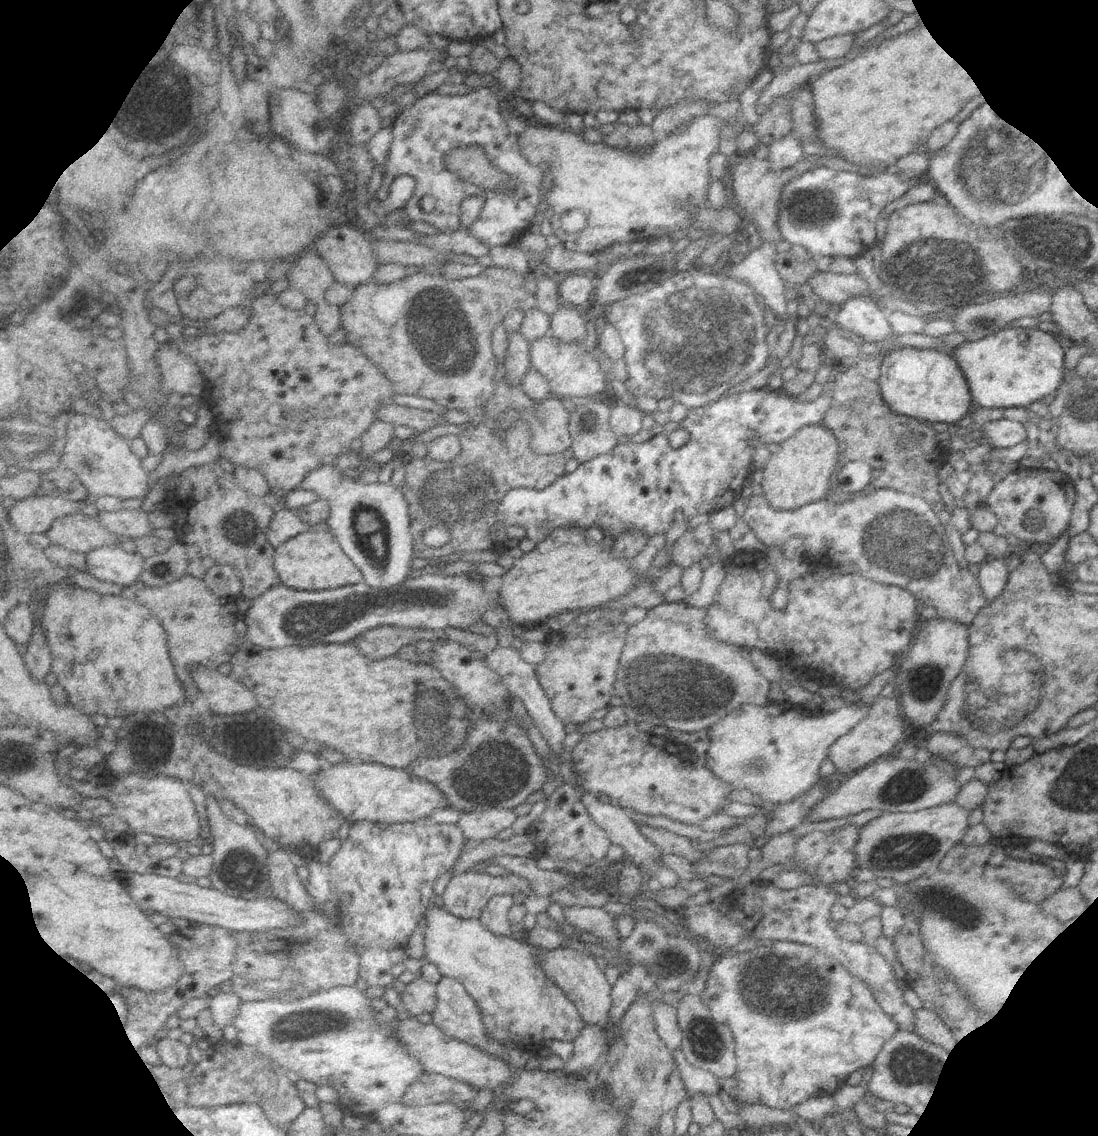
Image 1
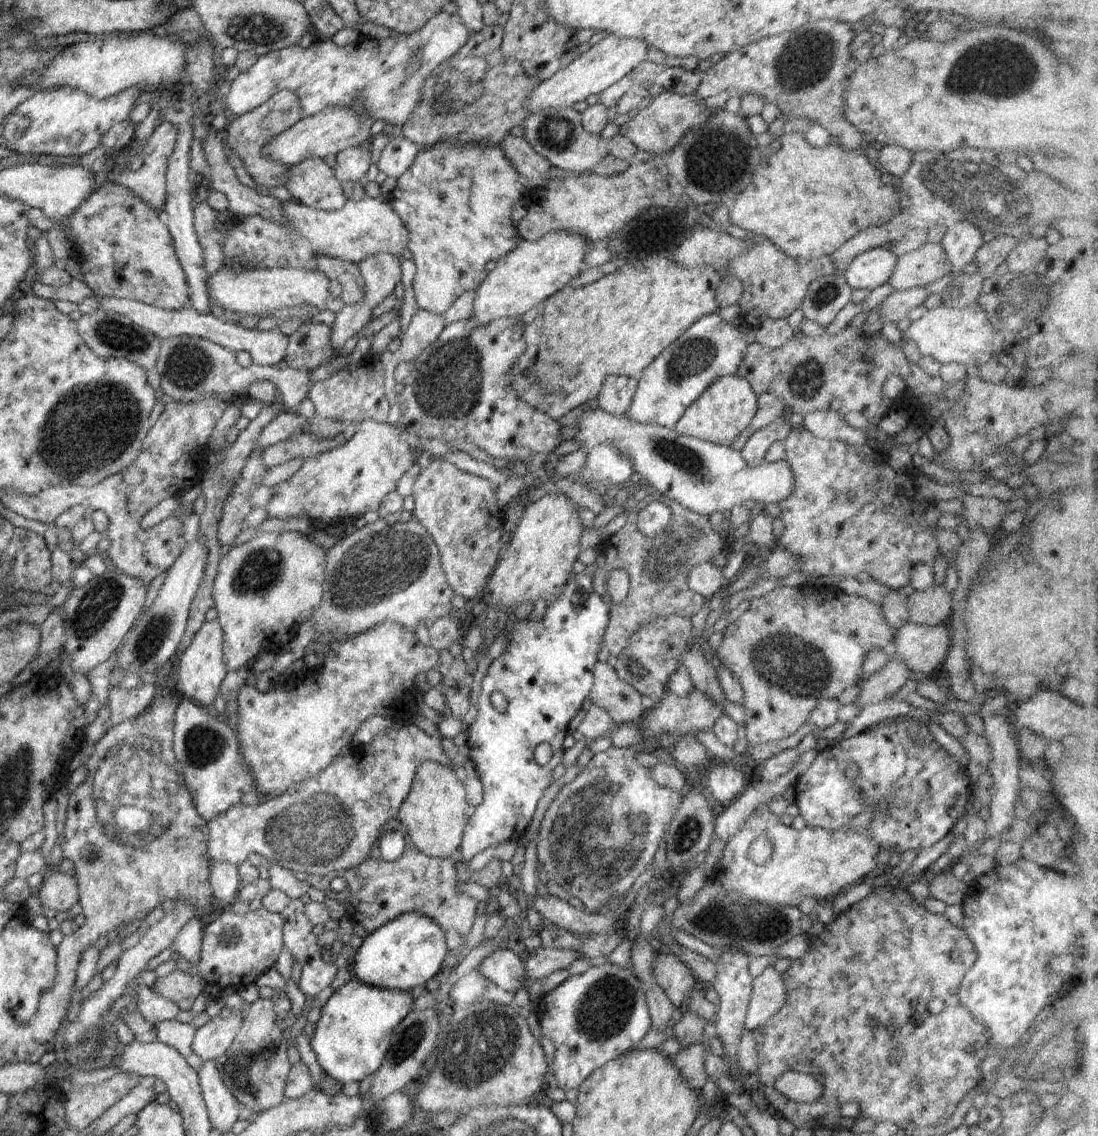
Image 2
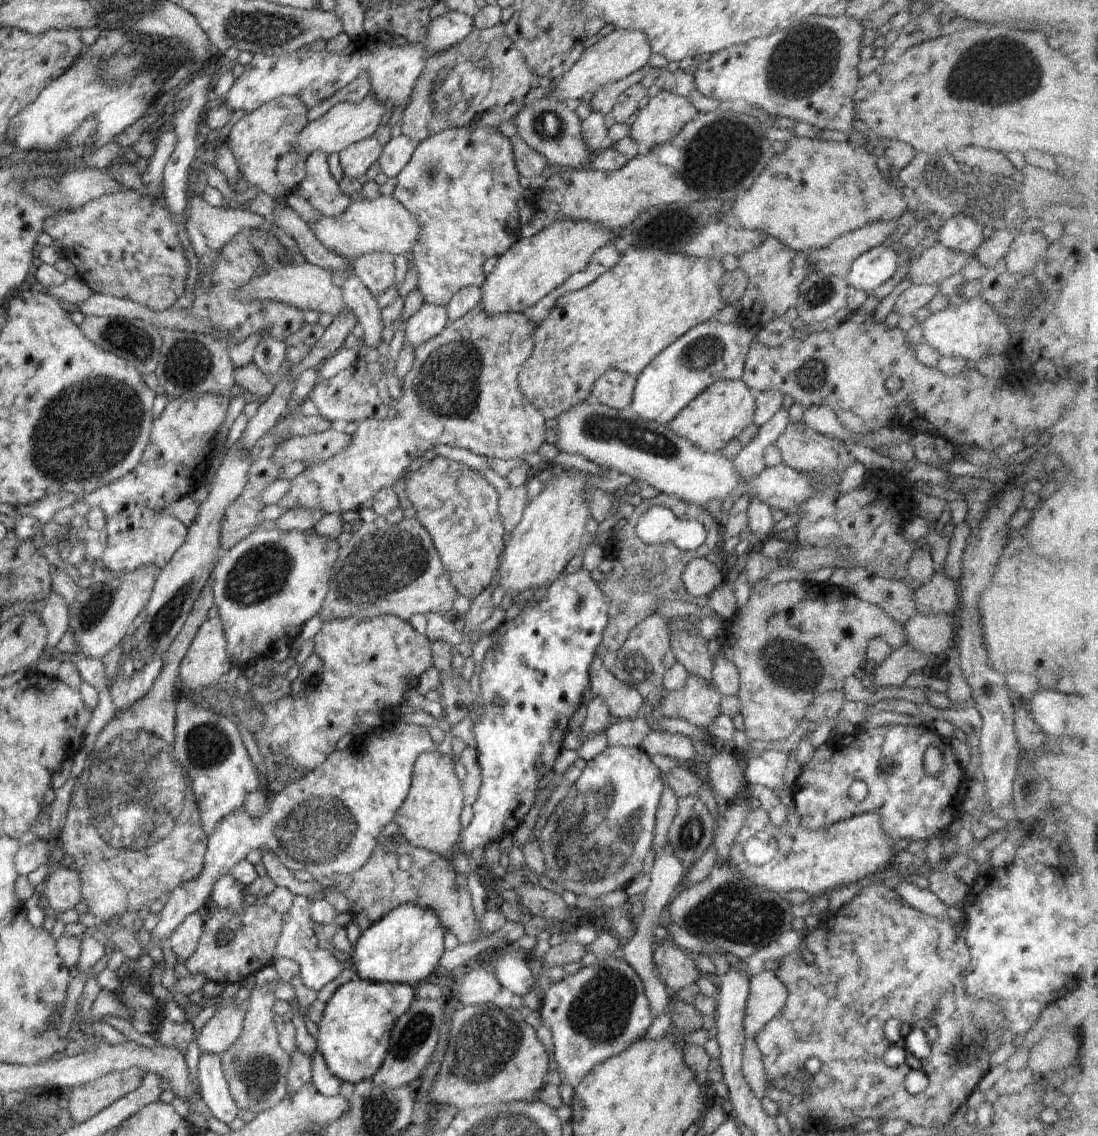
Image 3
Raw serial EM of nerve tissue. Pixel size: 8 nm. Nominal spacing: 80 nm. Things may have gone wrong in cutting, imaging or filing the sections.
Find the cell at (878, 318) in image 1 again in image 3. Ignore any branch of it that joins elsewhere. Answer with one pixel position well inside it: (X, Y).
(512, 972)

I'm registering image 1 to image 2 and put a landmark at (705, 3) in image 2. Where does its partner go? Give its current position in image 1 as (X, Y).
(46, 869)

